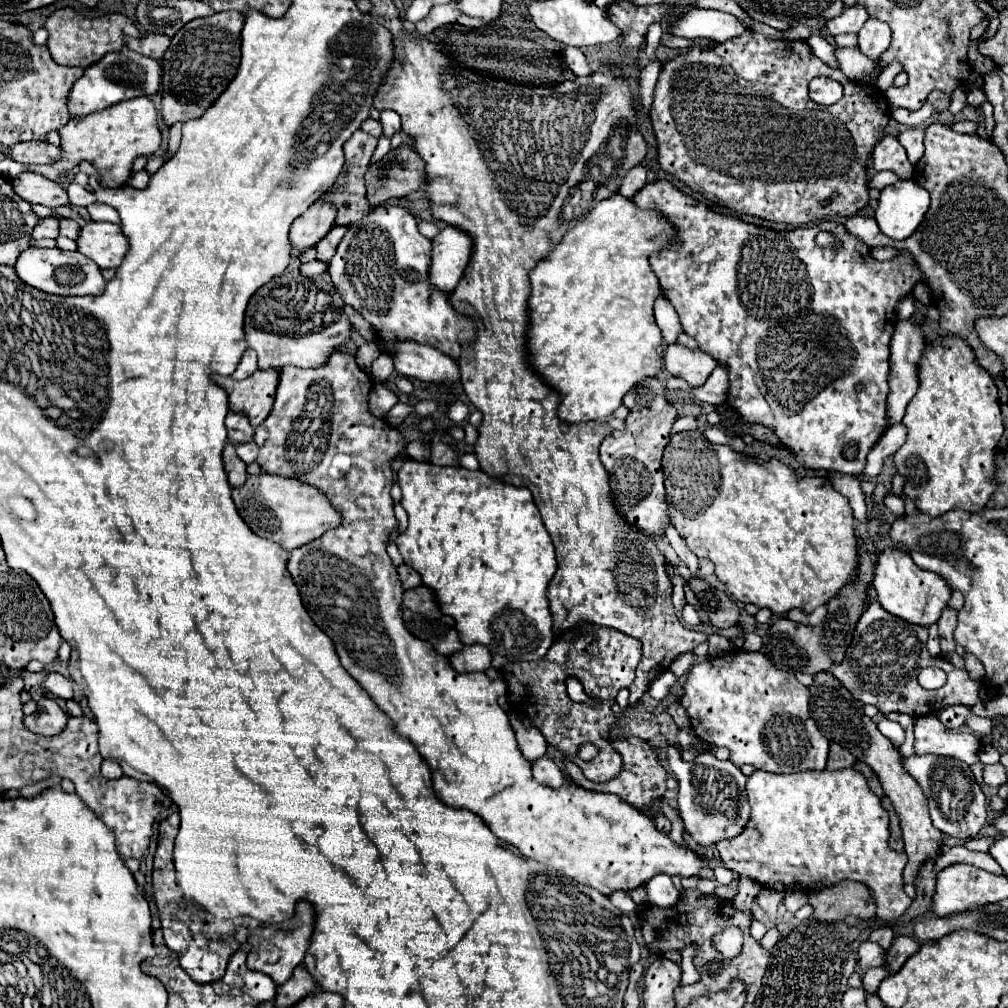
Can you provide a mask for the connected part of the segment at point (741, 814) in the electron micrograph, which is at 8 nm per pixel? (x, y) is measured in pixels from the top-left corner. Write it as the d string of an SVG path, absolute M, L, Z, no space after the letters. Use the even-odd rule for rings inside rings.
M677 744L667 746L667 764L673 776L679 782L679 816L685 822L685 830L691 832L693 840L701 846L711 846L723 838L737 836L749 820L749 802L745 794L747 776L731 762L717 760L711 752L699 754L693 762L685 762ZM727 802L727 810L719 810L719 806Z

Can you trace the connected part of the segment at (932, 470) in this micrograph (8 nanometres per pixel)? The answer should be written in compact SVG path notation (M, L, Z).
M945 336L927 344L925 356L919 362L919 382L919 390L909 402L909 414L903 418L903 424L909 430L907 442L893 456L897 470L905 480L903 492L915 502L919 512L931 518L945 514L945 508L979 512L997 488L995 446L1005 432L999 408L999 386L995 378L979 366L973 348L957 336Z

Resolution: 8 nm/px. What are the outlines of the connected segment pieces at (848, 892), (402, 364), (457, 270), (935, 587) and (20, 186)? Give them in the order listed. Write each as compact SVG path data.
M843 880L809 894L808 903L814 908L815 919L821 922L837 922L849 914L859 918L873 918L875 906L867 884L855 880Z
M399 342L393 352L395 370L403 376L413 376L423 382L433 384L453 384L459 382L459 364L437 352L435 348L413 344L413 342Z
M443 226L433 238L433 262L429 268L431 282L443 290L453 292L461 280L473 254L473 240L469 232L457 226Z
M885 548L879 554L875 578L873 578L873 588L877 592L879 604L887 612L891 612L907 622L919 624L919 626L935 624L951 598L951 588L947 586L947 582L939 574L933 574L929 570L921 570L909 558L909 554L899 548Z
M23 172L19 176L15 176L11 180L13 190L29 200L31 204L45 204L49 208L57 208L57 206L65 206L69 204L67 198L67 186L51 182L51 180L43 180L41 174L33 174L33 172Z

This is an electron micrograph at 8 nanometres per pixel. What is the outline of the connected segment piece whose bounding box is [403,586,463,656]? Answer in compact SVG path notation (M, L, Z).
M419 586L413 590L405 590L403 620L411 634L431 642L443 656L451 656L463 646L457 636L453 618L441 612L431 588Z

